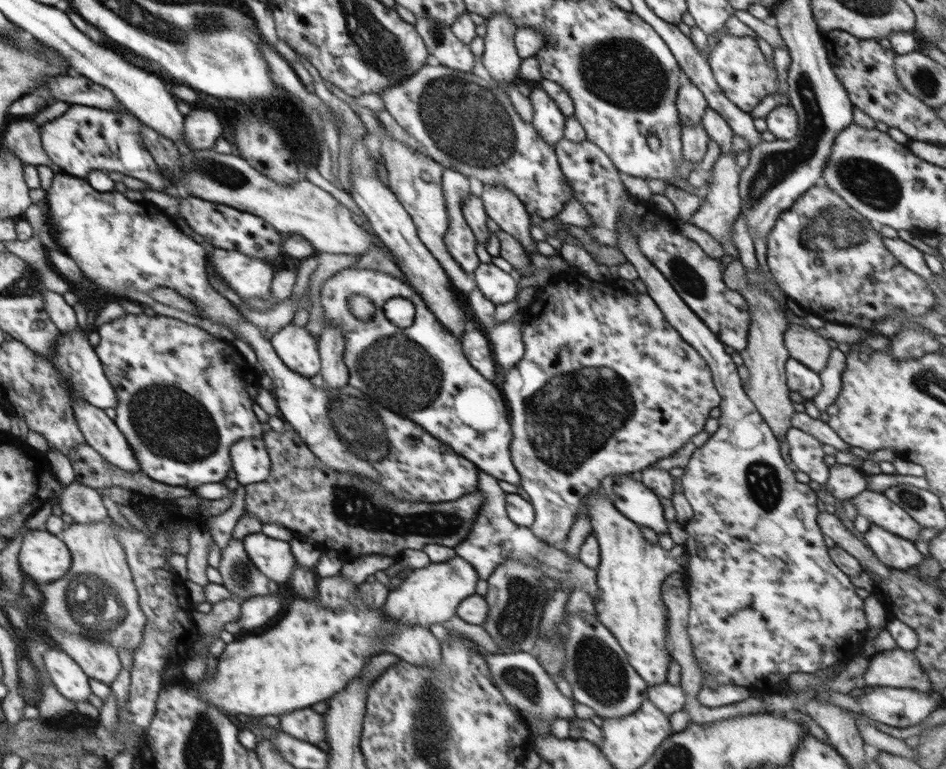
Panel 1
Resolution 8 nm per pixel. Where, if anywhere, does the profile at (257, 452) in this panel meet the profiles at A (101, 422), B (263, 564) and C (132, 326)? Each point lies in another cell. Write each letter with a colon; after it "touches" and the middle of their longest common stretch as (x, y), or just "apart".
A: apart
B: apart
C: touches (237, 441)

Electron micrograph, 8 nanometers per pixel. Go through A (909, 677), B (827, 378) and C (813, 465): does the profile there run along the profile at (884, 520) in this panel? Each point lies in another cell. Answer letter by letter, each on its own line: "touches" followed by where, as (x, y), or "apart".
A: apart
B: apart
C: apart

